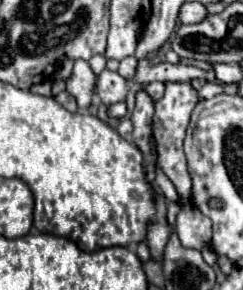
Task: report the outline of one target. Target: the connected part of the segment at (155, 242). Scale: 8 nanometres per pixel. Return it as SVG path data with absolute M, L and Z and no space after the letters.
M154 223L148 227L148 247L152 253L152 259L162 259L164 245L170 235L170 225L168 223Z

